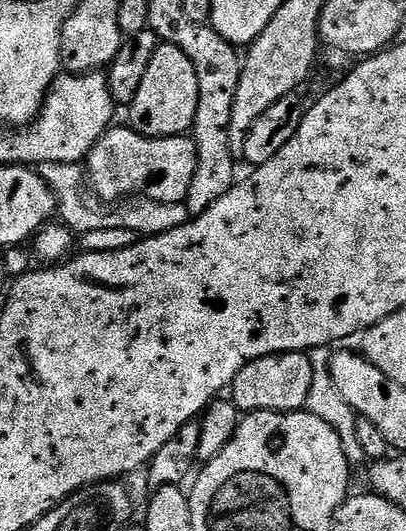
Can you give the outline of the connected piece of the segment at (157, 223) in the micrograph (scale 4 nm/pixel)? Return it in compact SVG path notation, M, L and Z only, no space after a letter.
M45 162L38 167L38 172L45 180L45 184L49 184L49 188L55 194L57 214L62 225L76 236L94 232L97 229L128 229L129 232L135 232L138 236L150 236L173 232L173 228L181 228L189 221L186 205L177 202L155 202L152 198L144 197L128 201L126 204L116 205L114 208L94 210L93 207L87 206L87 198L83 195L85 170L78 162L73 164Z

